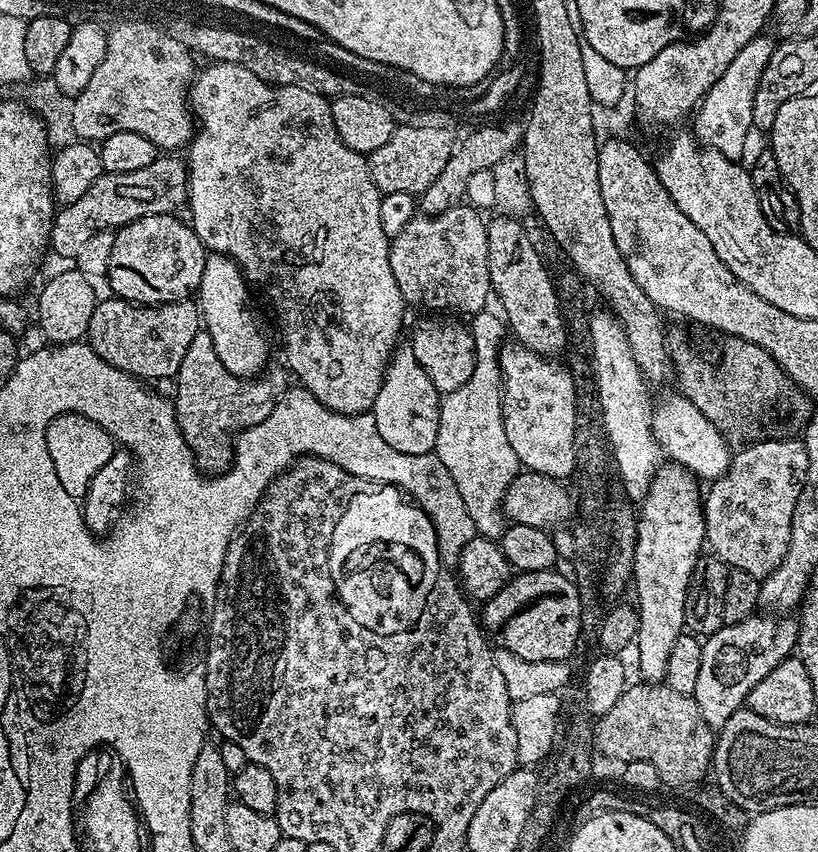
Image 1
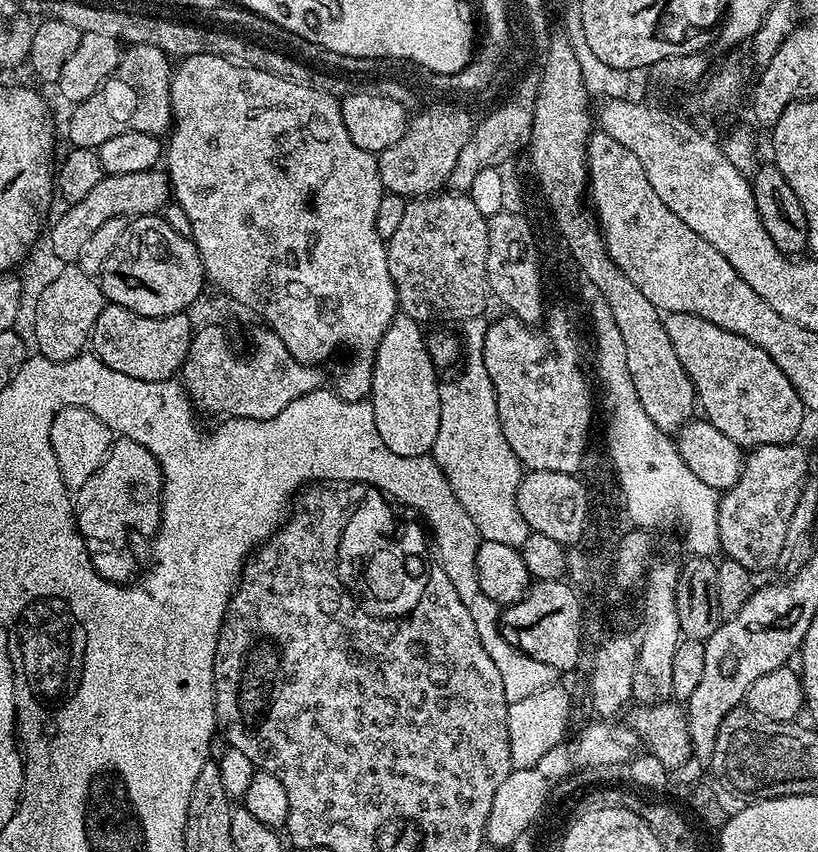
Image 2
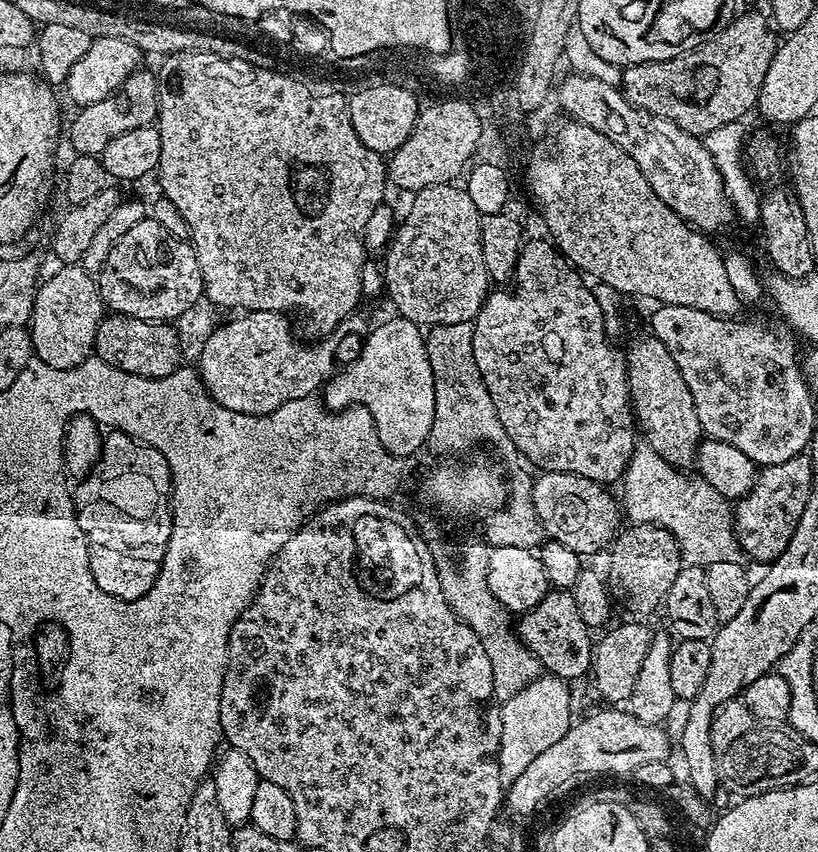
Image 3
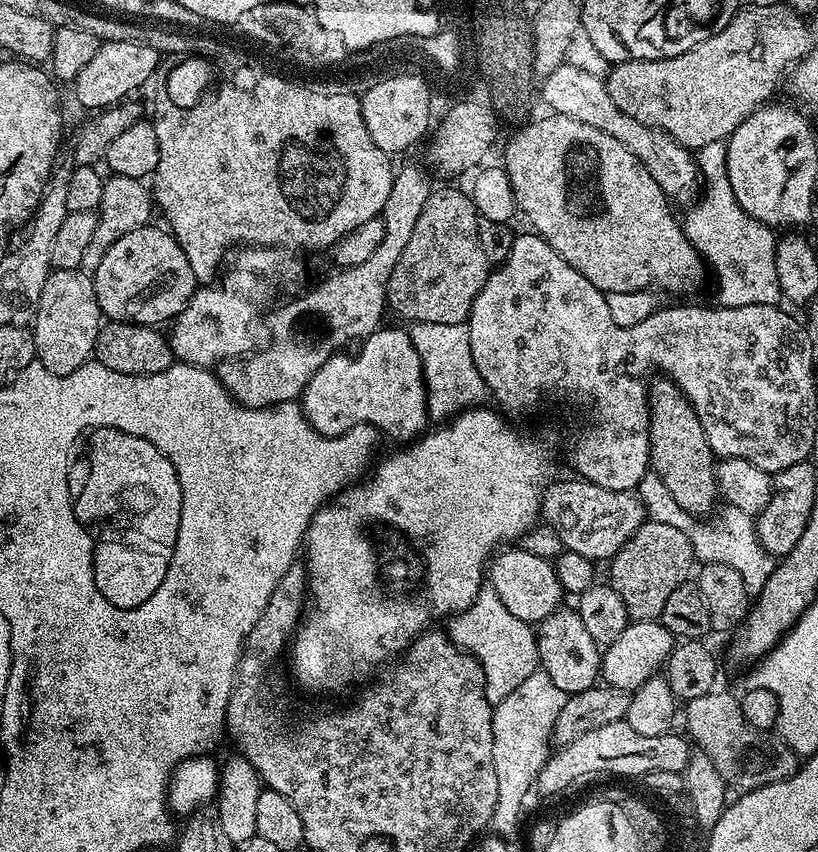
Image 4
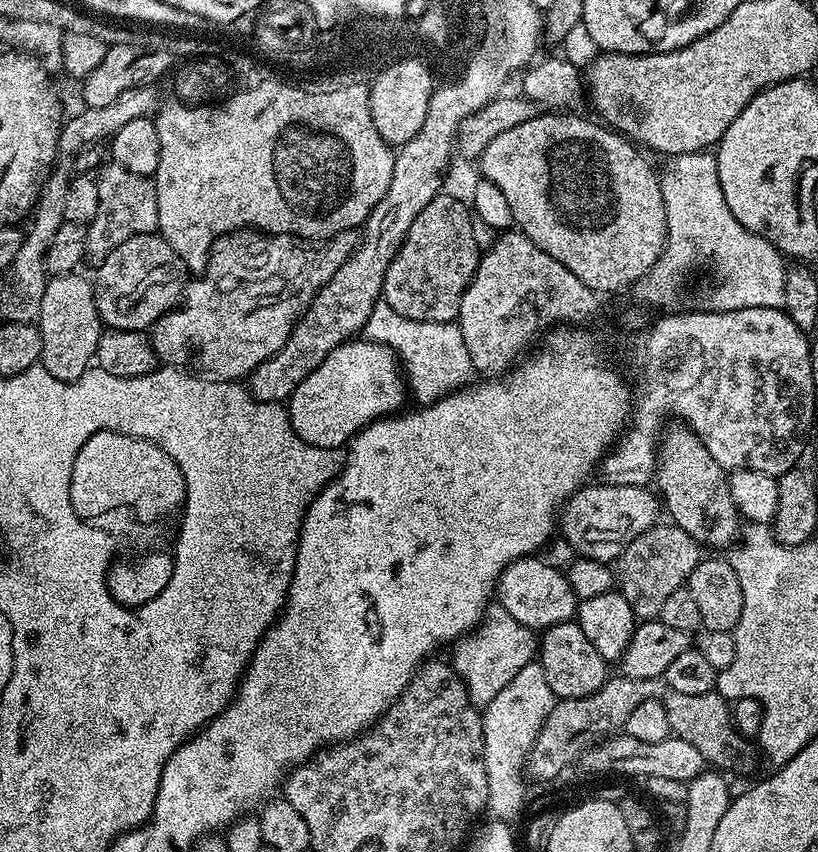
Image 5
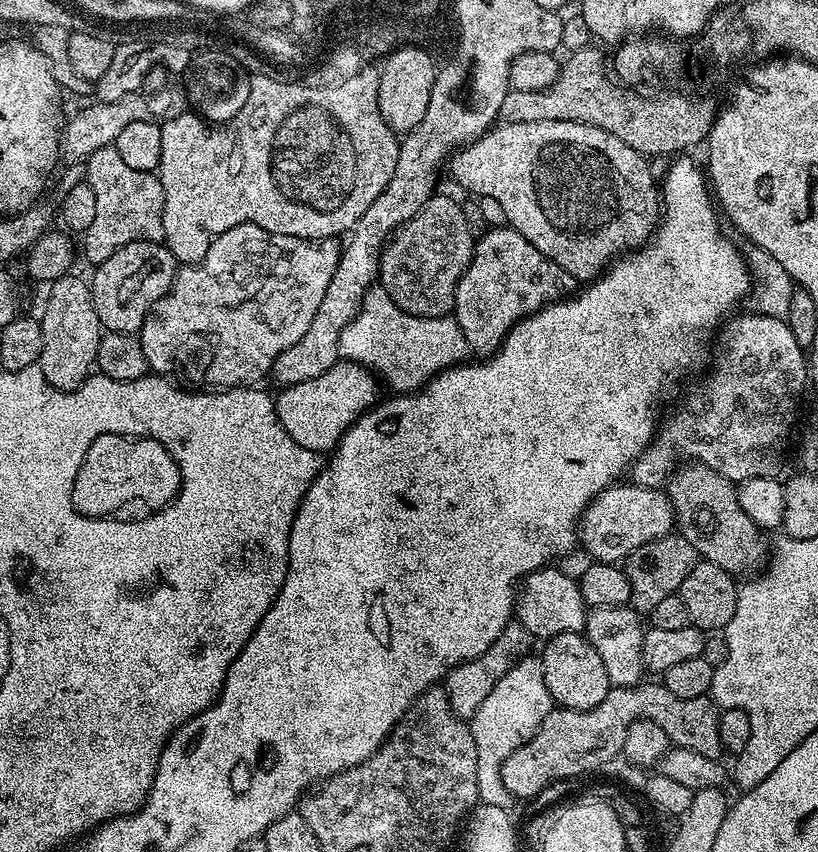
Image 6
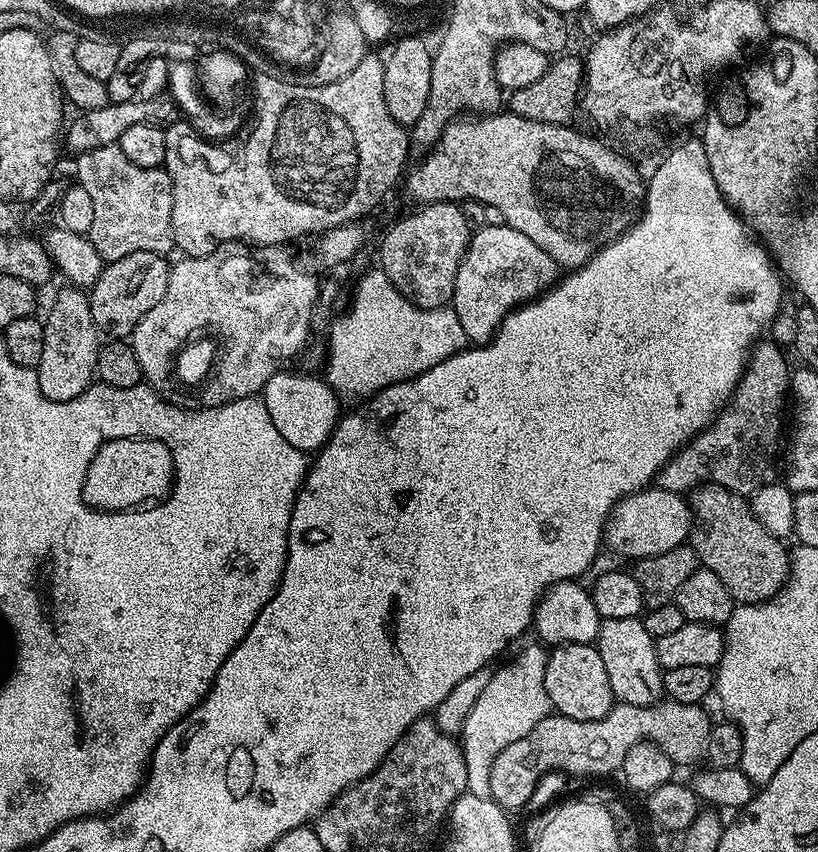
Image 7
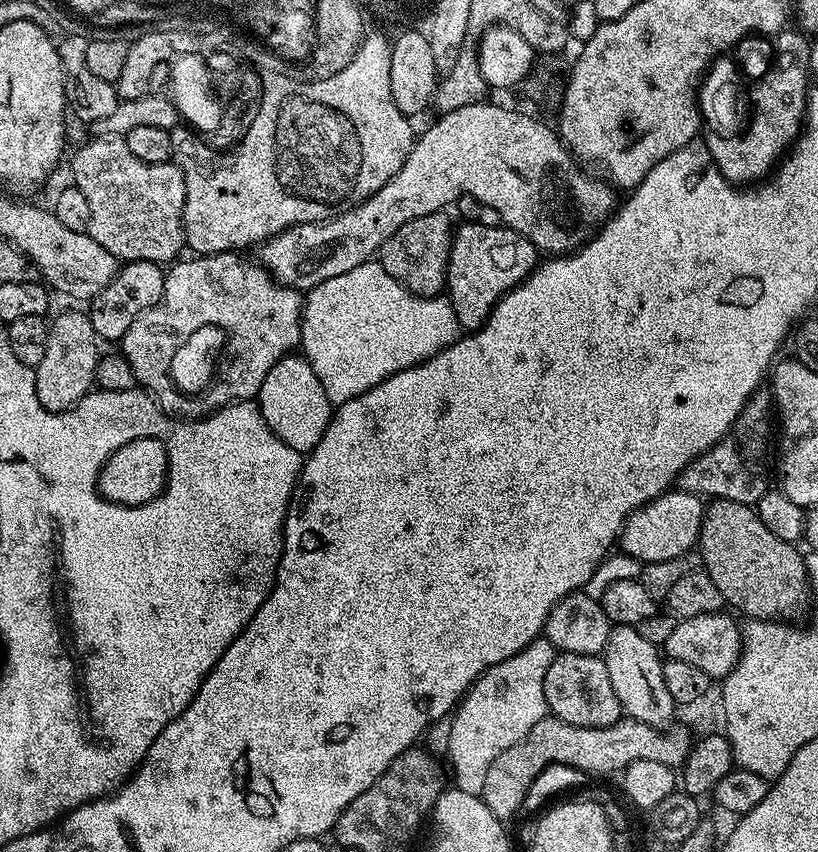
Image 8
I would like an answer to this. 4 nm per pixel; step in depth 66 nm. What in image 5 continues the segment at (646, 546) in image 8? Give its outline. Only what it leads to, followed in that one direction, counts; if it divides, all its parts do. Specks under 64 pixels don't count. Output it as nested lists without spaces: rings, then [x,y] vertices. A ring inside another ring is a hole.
[[[592,482],[582,488],[577,488],[576,493],[569,500],[564,501],[564,507],[558,512],[558,528],[562,536],[570,542],[576,554],[589,560],[615,561],[629,546],[634,538],[650,530],[658,523],[656,515],[662,512],[662,504],[655,495],[648,493],[647,487],[614,486],[603,482]]]

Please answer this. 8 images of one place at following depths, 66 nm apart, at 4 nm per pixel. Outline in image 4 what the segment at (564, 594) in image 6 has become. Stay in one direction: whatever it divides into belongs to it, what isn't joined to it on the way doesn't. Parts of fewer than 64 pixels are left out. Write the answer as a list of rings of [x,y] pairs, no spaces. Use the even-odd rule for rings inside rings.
[[[512,546],[504,551],[501,551],[491,561],[490,586],[496,591],[498,598],[502,598],[506,610],[510,610],[510,614],[514,614],[514,618],[522,618],[533,626],[539,625],[541,620],[545,620],[562,604],[562,600],[560,600],[562,589],[556,577],[553,561],[544,560],[536,554],[528,553],[521,546]]]

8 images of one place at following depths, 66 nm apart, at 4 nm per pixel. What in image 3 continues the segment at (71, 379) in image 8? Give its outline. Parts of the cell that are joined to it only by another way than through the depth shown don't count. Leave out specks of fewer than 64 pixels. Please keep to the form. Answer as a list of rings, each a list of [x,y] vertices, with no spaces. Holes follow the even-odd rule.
[[[63,266],[55,269],[49,276],[52,277],[49,280],[47,277],[36,289],[30,321],[32,350],[35,359],[41,360],[46,366],[54,366],[54,370],[70,370],[93,355],[98,326],[106,315],[104,300],[100,296],[100,286],[93,273],[87,272],[83,266]]]

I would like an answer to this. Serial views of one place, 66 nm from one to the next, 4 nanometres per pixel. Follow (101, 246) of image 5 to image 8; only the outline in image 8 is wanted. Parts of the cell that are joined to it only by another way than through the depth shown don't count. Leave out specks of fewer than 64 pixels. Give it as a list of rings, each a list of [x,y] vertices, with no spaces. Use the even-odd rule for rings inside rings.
[[[100,134],[96,138],[72,156],[74,187],[82,190],[90,205],[88,236],[94,238],[98,246],[110,250],[120,262],[149,260],[164,266],[175,261],[186,248],[186,182],[182,170],[175,162],[142,162],[130,151],[130,146],[126,146],[123,136]]]

